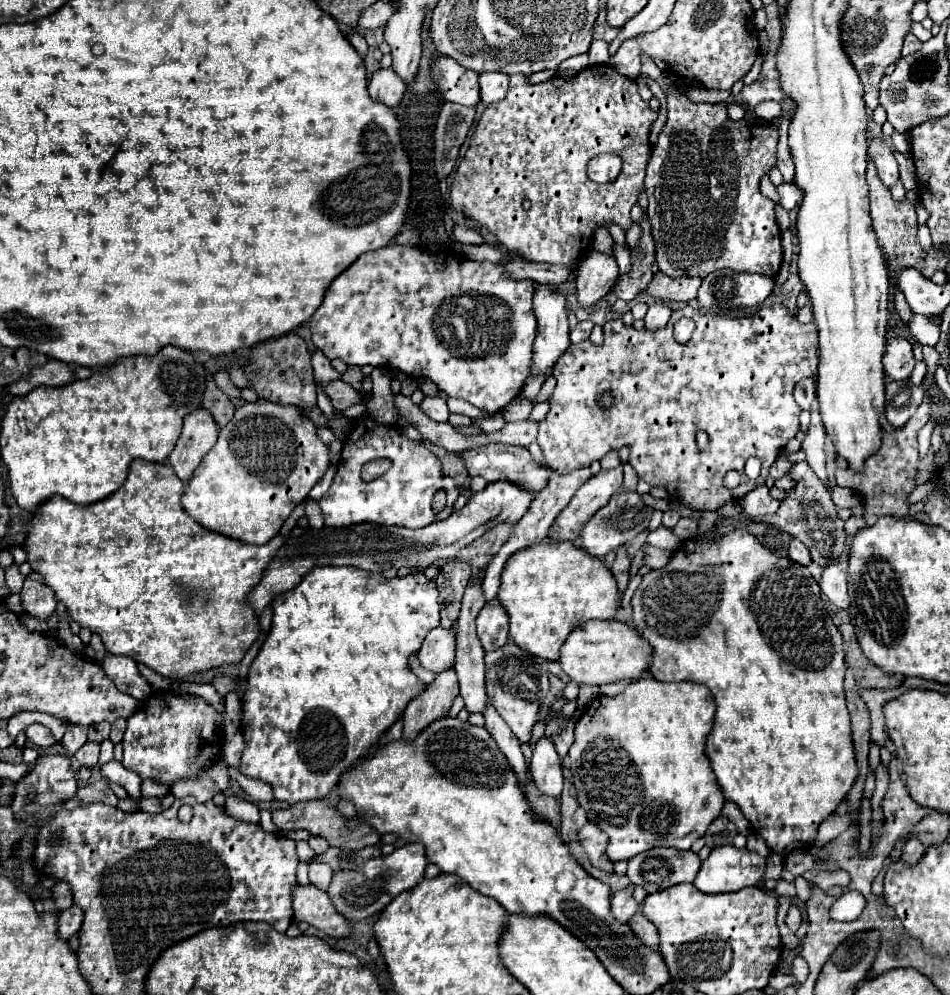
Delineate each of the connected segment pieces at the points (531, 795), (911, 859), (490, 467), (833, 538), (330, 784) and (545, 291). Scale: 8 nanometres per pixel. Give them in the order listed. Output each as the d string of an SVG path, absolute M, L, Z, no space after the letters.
M527 783L527 799L531 803L531 809L541 815L545 821L555 825L557 829L561 827L561 815L559 815L559 799L551 799L551 795L539 795L539 789L535 783Z
M912 838L903 847L901 859L905 864L912 866L921 859L925 850L926 847L917 838Z
M487 443L485 447L479 449L471 449L471 451L463 451L461 453L465 467L469 471L471 477L483 477L487 479L487 483L495 483L495 481L511 481L517 483L519 487L523 487L525 491L531 491L533 495L537 495L539 491L543 491L543 487L547 487L547 479L551 477L553 469L549 467L541 467L531 453L525 447L513 447L513 445L499 445L499 443Z
M807 461L795 463L791 467L789 475L797 481L797 487L793 491L789 491L789 497L781 503L781 507L777 509L775 515L765 515L765 517L757 517L757 519L763 523L769 523L769 525L777 525L783 531L787 531L791 537L797 537L811 551L813 563L817 563L819 567L827 567L827 563L831 559L837 559L845 553L845 547L847 547L845 545L847 543L845 521L837 519L837 507L831 501L829 489L817 479L817 475L811 471Z
M317 567L309 575L305 575L305 579L293 591L287 591L287 593L275 597L271 603L271 607L273 607L271 631L269 631L259 655L255 657L255 661L249 667L249 687L247 687L245 699L243 699L243 719L241 719L245 749L241 753L239 771L247 777L261 779L261 781L269 783L273 787L273 797L281 803L295 805L299 801L323 799L339 783L343 773L347 773L347 769L355 767L369 753L369 749L377 745L379 737L395 721L401 719L409 701L415 699L427 687L409 669L409 657L417 655L425 635L439 625L437 595L439 595L439 591L435 587L435 581L423 573L385 579L383 573L369 573L369 571L363 571L357 567Z
M537 285L533 295L533 311L537 317L537 339L531 373L545 373L555 365L559 355L567 351L569 325L565 297L557 293L555 285Z

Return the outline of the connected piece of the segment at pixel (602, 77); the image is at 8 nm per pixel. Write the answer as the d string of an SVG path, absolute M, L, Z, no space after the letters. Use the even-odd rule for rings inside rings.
M593 65L593 67L587 67L583 69L581 73L573 75L573 77L561 77L561 75L555 75L551 81L547 83L529 83L527 75L513 75L511 77L511 85L509 85L509 91L505 95L505 99L501 99L499 103L493 103L485 109L485 113L481 115L475 131L473 131L473 137L471 137L471 145L463 157L463 161L459 163L457 167L457 173L455 173L455 179L453 179L453 185L451 185L451 205L455 211L463 211L465 215L469 215L471 219L475 219L477 223L485 225L489 229L489 233L493 233L497 237L497 241L509 251L509 253L517 253L517 257L521 259L527 259L527 261L545 261L545 263L553 263L553 265L577 265L581 263L581 257L589 251L589 245L591 245L591 239L593 239L593 233L599 229L599 227L607 227L609 223L617 223L621 225L623 229L627 229L633 221L631 221L631 207L637 203L639 199L639 193L643 191L643 179L645 179L645 167L647 167L647 161L649 161L649 153L651 153L651 141L649 141L649 133L651 133L651 127L657 119L659 111L653 111L649 107L649 103L645 103L637 91L637 83L633 79L627 79L625 75L621 75L617 69L613 69L611 65ZM601 153L617 153L621 159L623 159L623 171L621 175L613 181L613 183L605 183L605 185L599 185L599 183L593 183L589 177L587 177L587 163L595 157L595 155L601 155ZM529 199L531 201L531 209L525 211L523 209L523 201Z

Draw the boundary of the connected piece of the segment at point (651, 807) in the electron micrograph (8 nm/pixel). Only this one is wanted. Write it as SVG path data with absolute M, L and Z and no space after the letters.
M637 679L633 683L629 683L625 687L625 691L617 697L605 697L599 695L597 699L591 701L591 705L585 709L585 713L581 715L581 719L577 721L575 727L575 743L569 749L569 759L571 759L571 775L573 775L573 785L577 789L577 799L579 805L587 811L587 817L591 823L595 823L601 831L605 831L609 835L609 845L607 845L607 857L615 863L615 861L623 861L623 859L631 859L633 855L639 855L651 847L657 845L665 845L665 847L677 847L681 851L691 849L693 841L697 841L699 837L705 835L707 827L721 815L725 797L721 793L721 787L717 785L717 779L713 775L711 763L705 755L705 741L707 735L711 733L713 727L713 717L715 717L715 699L711 695L711 691L701 685L701 683L663 683L657 679Z

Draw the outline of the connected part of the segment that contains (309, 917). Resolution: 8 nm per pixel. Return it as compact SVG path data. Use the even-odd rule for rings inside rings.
M315 885L307 887L297 887L293 893L293 911L295 911L295 921L307 921L309 925L321 929L333 939L345 939L351 937L351 923L335 911L335 905L331 903L329 895Z

